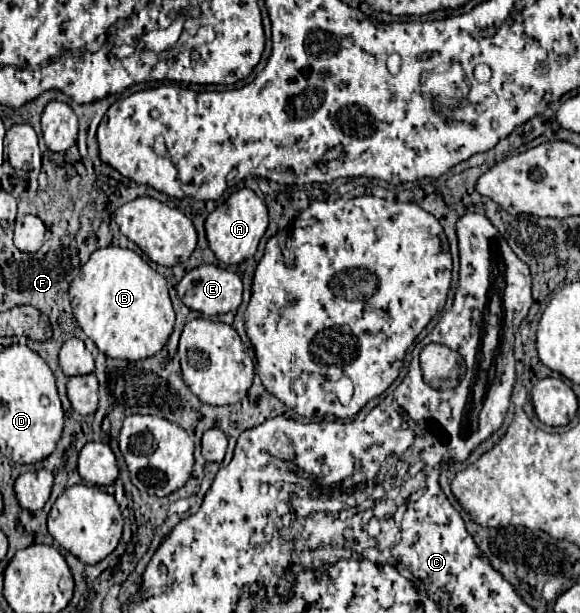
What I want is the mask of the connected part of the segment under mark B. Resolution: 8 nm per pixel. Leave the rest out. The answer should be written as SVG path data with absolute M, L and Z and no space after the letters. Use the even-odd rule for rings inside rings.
M121 246L95 250L71 282L69 298L81 330L109 358L151 358L167 344L173 332L175 312L169 300L167 280L139 254Z

